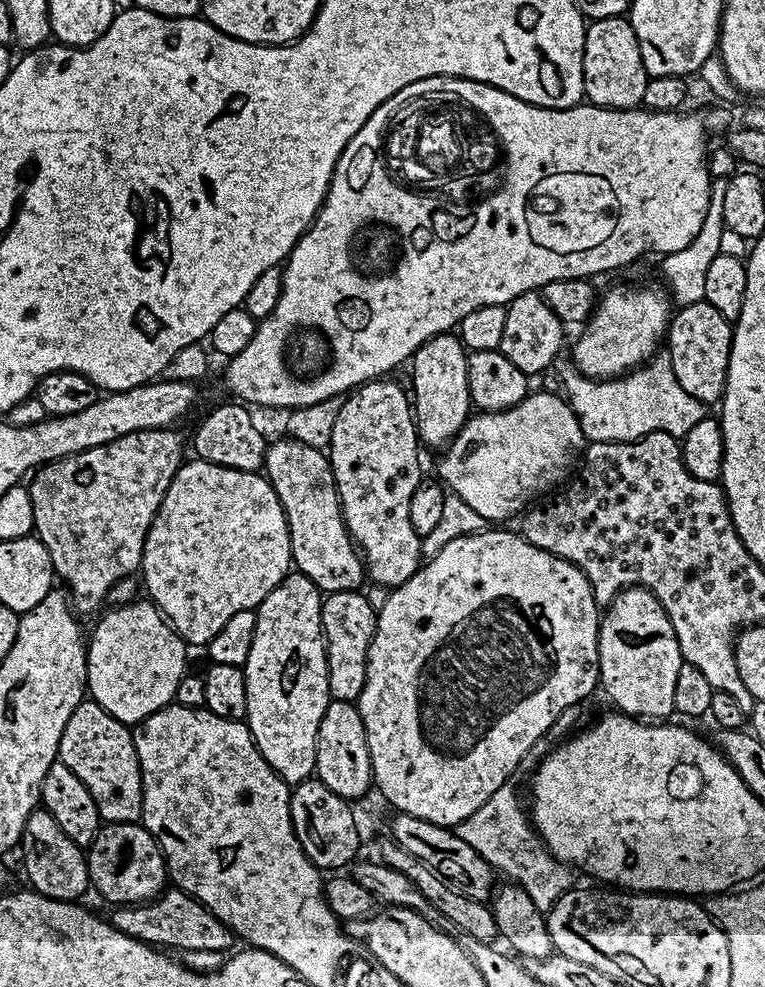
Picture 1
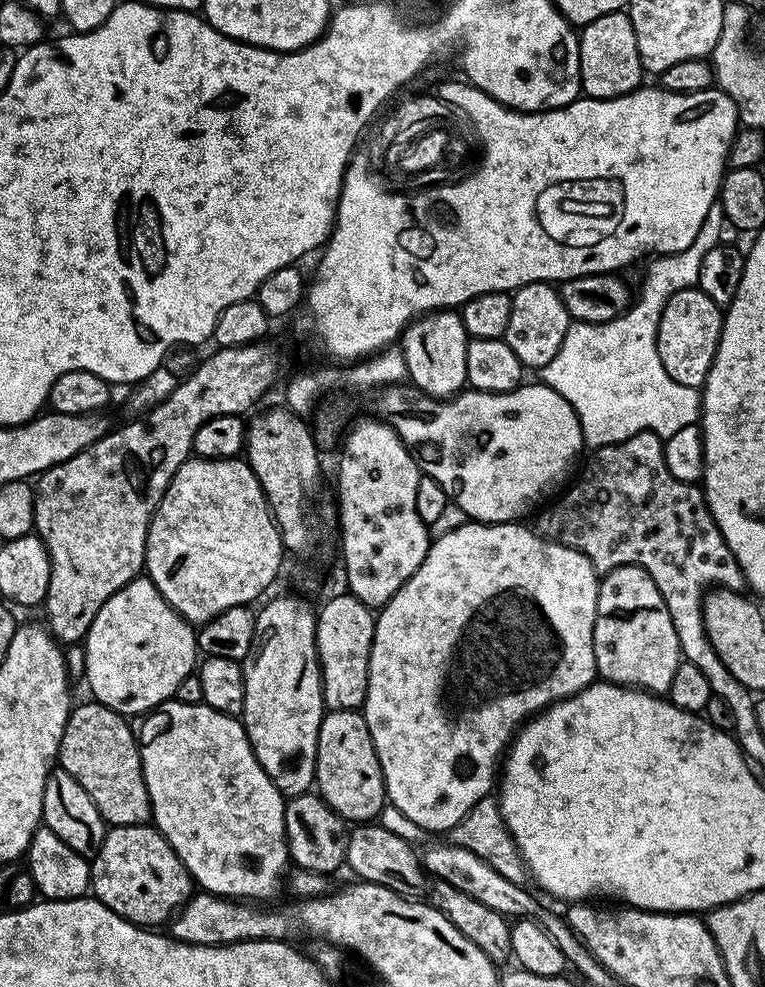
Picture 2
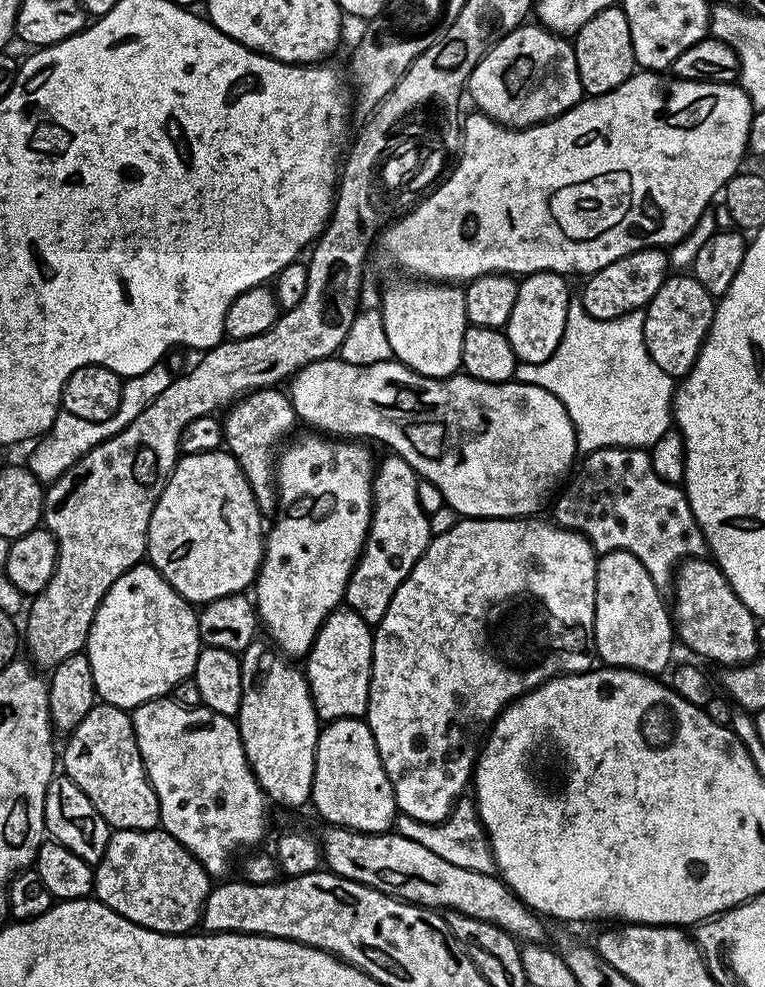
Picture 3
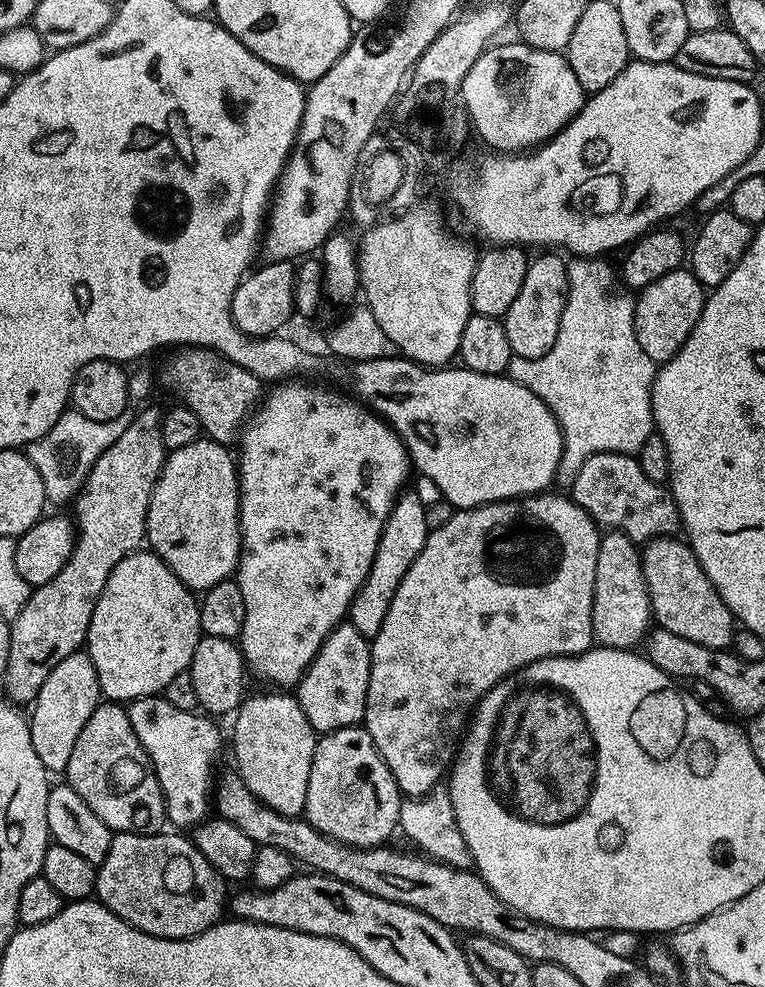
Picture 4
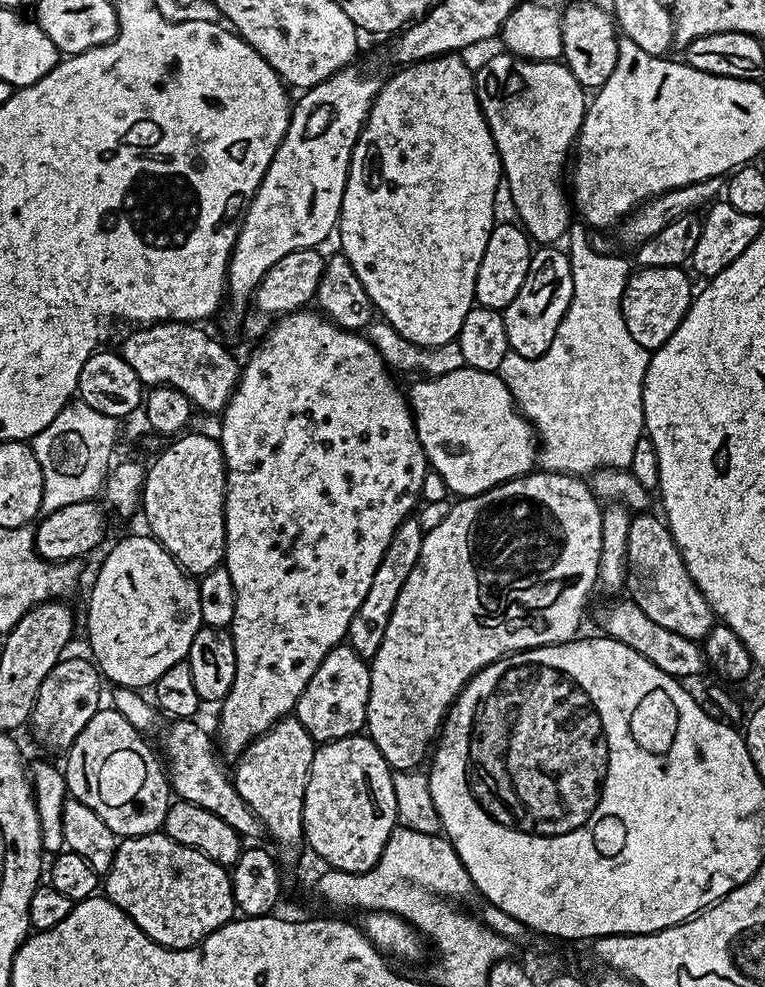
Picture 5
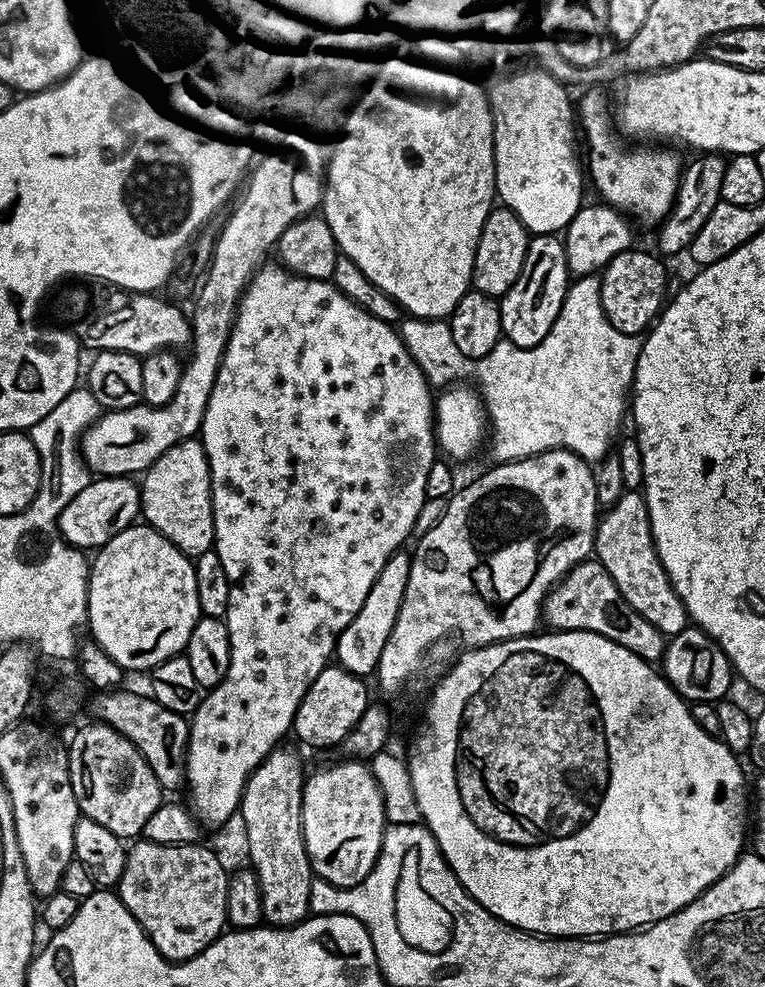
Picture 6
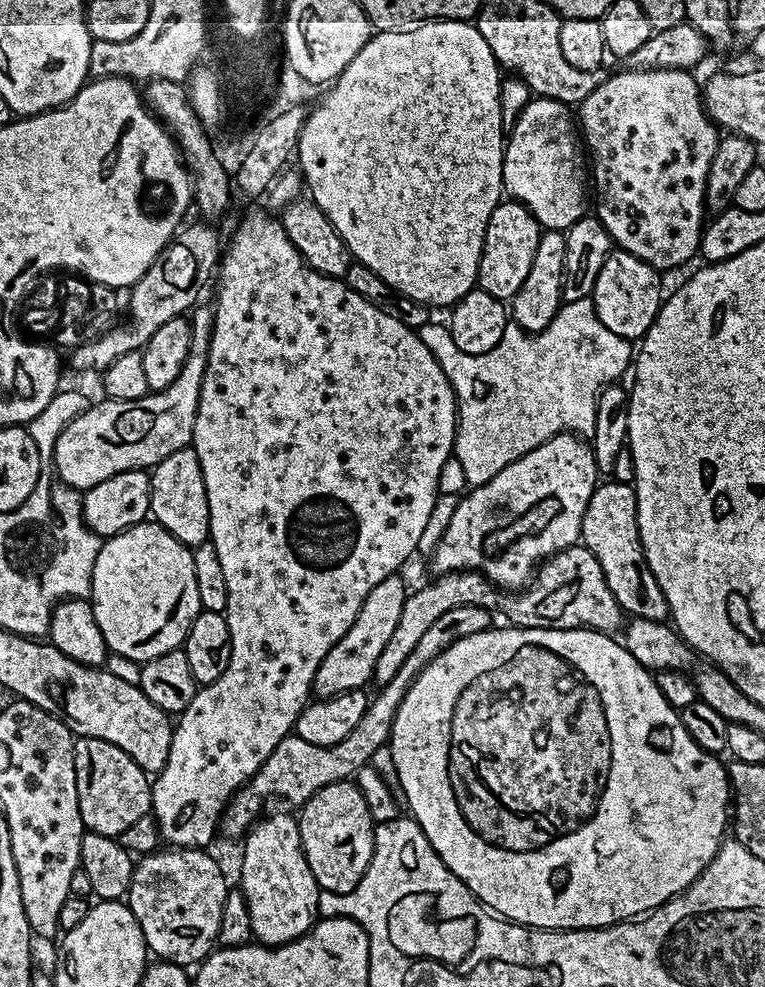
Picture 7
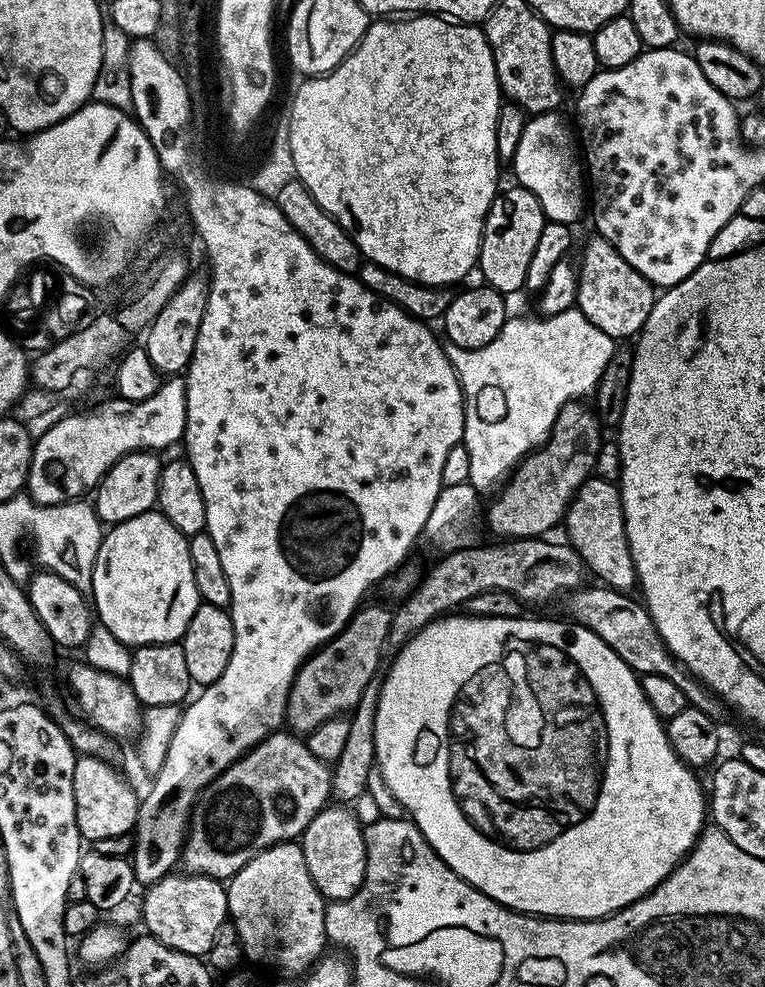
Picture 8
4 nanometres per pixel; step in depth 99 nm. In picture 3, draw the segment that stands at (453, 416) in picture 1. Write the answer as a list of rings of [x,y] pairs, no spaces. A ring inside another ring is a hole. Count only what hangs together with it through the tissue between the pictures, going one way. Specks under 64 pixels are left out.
[[[452,282],[392,284],[378,303],[393,357],[423,376],[444,379],[461,371],[462,338],[469,328],[463,291]]]

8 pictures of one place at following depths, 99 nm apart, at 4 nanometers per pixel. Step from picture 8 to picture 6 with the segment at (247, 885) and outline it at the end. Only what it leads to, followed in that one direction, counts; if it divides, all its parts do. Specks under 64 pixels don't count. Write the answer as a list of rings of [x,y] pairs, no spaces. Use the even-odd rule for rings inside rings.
[[[284,747],[273,748],[272,753],[248,776],[238,809],[246,822],[249,839],[249,861],[260,882],[264,920],[269,925],[278,928],[287,928],[298,924],[309,915],[308,903],[310,902],[310,890],[314,879],[312,864],[308,860],[308,851],[304,845],[304,831],[300,821],[306,771],[304,772],[303,766],[300,765],[299,754]]]

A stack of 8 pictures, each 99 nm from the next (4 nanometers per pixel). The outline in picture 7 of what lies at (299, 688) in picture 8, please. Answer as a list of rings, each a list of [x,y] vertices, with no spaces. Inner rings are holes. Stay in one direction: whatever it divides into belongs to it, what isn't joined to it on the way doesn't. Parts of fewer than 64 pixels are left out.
[[[399,575],[387,576],[366,594],[350,630],[334,642],[330,654],[322,658],[316,676],[312,680],[311,691],[317,697],[337,696],[343,692],[354,692],[365,687],[372,679],[374,666],[378,662],[378,654],[390,642],[390,634],[394,634],[394,626],[398,626],[398,618],[402,616],[402,606],[406,595],[406,587]]]

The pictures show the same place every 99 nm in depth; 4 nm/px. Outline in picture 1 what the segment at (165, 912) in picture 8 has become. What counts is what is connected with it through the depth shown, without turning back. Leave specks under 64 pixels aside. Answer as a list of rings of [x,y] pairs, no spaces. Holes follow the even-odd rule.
[[[140,822],[105,823],[87,849],[86,859],[91,887],[97,888],[112,906],[143,904],[155,900],[165,891],[166,881],[169,879],[168,865],[164,863],[164,855],[158,842]]]

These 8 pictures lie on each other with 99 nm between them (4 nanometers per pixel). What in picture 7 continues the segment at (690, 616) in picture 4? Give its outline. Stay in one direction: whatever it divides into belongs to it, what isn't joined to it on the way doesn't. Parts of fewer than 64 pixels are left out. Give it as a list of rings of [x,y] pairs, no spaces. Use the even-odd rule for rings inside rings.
[[[628,482],[607,483],[597,483],[594,494],[590,494],[586,514],[582,514],[580,540],[590,550],[590,554],[598,558],[598,566],[602,566],[602,574],[606,574],[606,586],[610,586],[610,594],[614,594],[625,613],[633,617],[667,621],[668,603],[658,582],[652,577],[638,534],[635,487]]]

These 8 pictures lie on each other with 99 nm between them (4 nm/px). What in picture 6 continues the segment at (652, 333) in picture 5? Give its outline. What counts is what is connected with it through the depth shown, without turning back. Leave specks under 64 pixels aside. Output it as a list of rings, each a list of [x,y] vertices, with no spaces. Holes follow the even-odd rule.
[[[629,250],[618,254],[609,262],[608,267],[603,269],[600,301],[608,321],[613,326],[622,330],[622,334],[639,337],[662,311],[666,300],[664,287],[668,284],[668,272],[650,253],[636,251]]]

